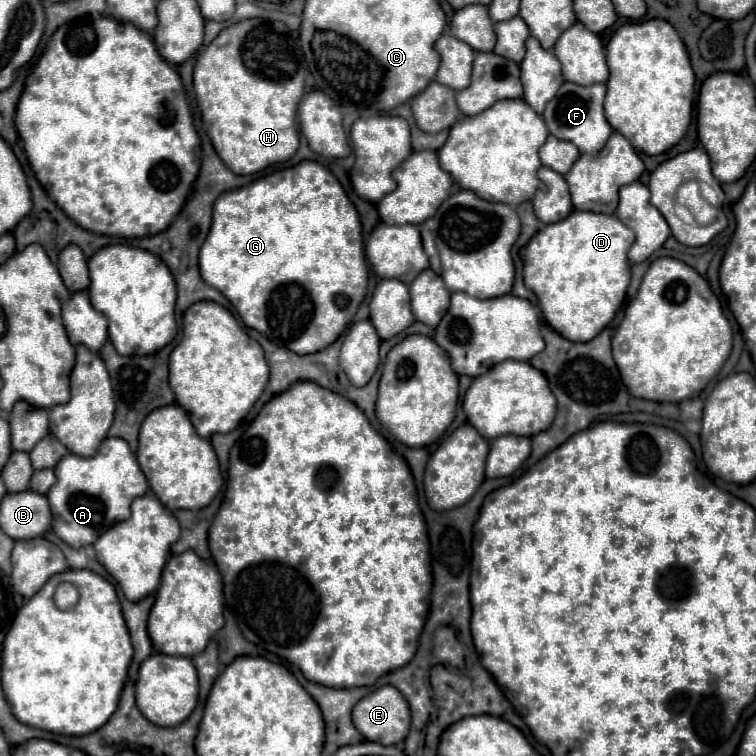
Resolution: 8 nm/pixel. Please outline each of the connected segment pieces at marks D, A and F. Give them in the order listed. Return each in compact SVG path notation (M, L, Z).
M571 211L569 217L553 225L545 225L531 237L531 241L525 247L521 247L519 255L523 261L525 287L537 295L539 307L547 323L557 333L561 333L569 341L583 343L593 339L615 317L619 305L625 299L631 279L627 251L633 245L633 241L635 241L633 231L625 227L615 215L603 215L593 211Z
M107 437L95 457L65 455L57 463L55 475L57 483L47 493L53 509L51 531L75 549L91 545L113 523L129 519L131 501L149 489L127 441L119 437Z
M565 81L557 91L557 97L553 97L553 101L549 101L549 105L545 107L543 121L551 135L577 145L581 153L599 153L605 147L609 135L613 133L613 127L607 123L603 115L603 99L605 99L603 83L579 85Z

